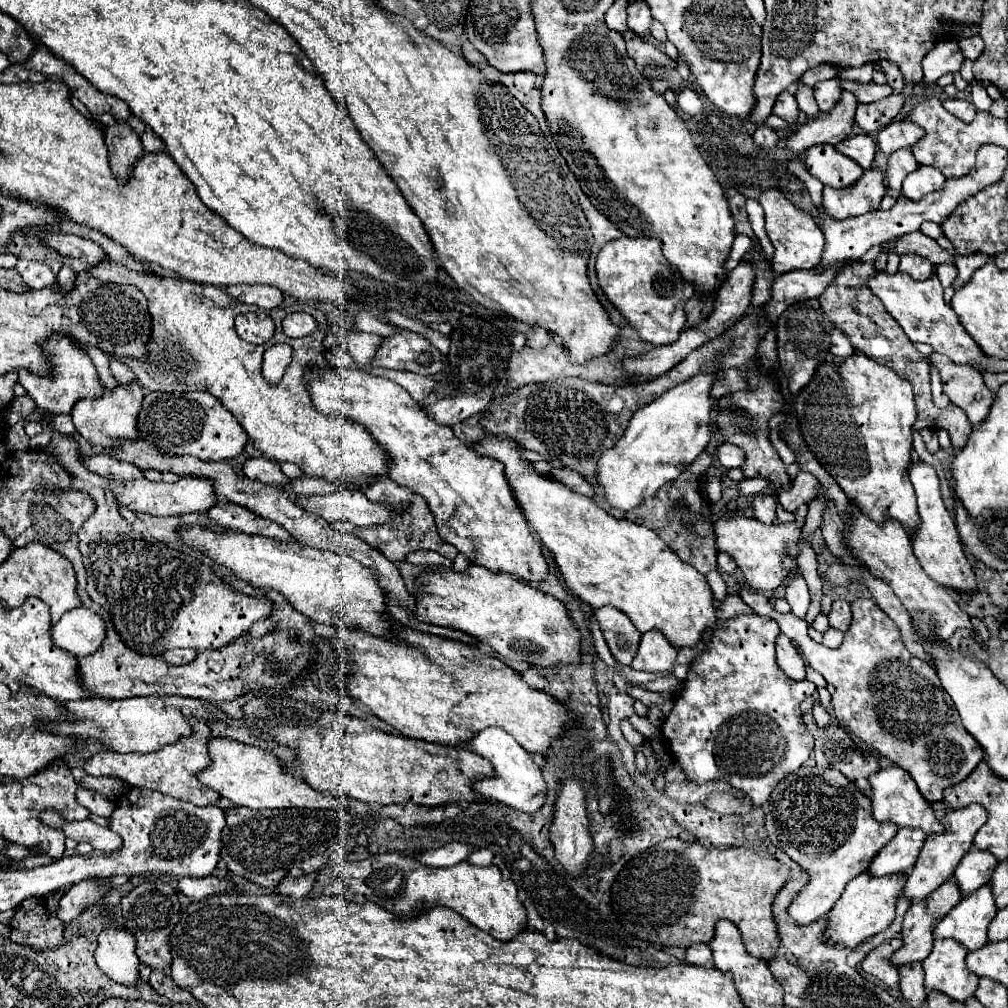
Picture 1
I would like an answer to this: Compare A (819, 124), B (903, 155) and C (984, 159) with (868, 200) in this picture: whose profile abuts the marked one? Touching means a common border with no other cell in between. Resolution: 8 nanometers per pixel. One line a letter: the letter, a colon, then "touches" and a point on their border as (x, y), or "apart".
A: apart
B: touches (886, 183)
C: touches (841, 219)

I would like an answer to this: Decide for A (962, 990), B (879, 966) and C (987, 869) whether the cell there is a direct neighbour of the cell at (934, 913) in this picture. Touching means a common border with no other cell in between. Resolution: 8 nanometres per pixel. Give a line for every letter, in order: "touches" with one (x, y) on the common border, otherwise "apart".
A: touches (930, 951)
B: touches (896, 950)
C: touches (957, 885)

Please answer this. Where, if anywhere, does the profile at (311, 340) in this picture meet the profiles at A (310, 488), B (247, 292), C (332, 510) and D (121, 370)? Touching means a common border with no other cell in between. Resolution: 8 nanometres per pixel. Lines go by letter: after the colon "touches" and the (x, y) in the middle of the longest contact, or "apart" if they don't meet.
A: touches (323, 479)
B: touches (248, 304)
C: touches (350, 487)
D: touches (130, 369)

